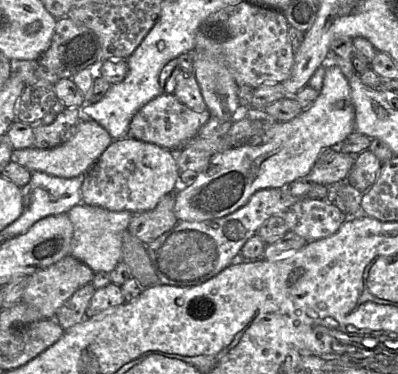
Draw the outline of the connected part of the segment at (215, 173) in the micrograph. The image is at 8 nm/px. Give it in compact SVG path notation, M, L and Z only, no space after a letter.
M326 65L322 89L315 102L294 119L275 122L262 137L259 145L240 145L211 156L208 166L199 172L194 182L178 187L175 192L174 212L178 221L206 221L224 217L245 205L257 191L278 187L307 179L323 148L337 147L354 132L355 113L350 97L350 87L341 69Z

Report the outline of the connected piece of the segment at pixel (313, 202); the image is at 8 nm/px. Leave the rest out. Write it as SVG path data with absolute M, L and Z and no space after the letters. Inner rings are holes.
M299 199L284 212L290 232L305 238L308 243L326 238L341 227L349 216L325 199Z

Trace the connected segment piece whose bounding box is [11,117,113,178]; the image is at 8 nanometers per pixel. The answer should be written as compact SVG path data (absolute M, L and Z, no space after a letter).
M83 117L72 137L65 143L45 150L33 147L13 149L11 161L18 163L30 172L43 172L59 178L73 178L86 173L112 141L112 137L101 125L89 117Z

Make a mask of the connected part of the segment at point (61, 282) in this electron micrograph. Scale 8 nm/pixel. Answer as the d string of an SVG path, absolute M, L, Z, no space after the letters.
M72 255L28 276L21 301L38 310L43 319L53 319L56 311L82 286L90 284L94 272Z

